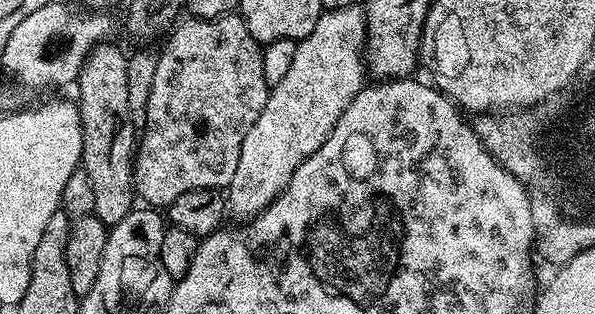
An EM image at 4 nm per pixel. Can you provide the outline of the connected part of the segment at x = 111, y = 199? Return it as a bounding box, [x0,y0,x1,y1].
[75,43,139,227]

